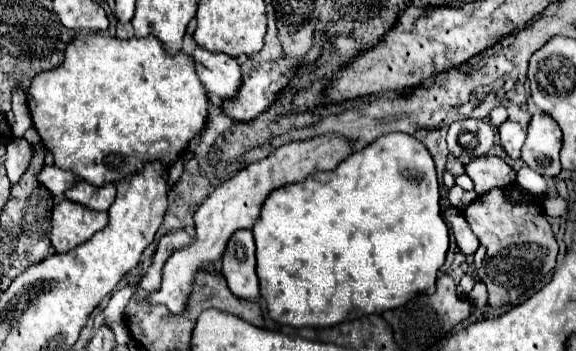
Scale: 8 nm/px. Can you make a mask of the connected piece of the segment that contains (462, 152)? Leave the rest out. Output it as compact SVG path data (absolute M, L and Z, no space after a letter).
M460 120L448 130L448 150L462 162L488 154L494 144L494 130L486 120Z

